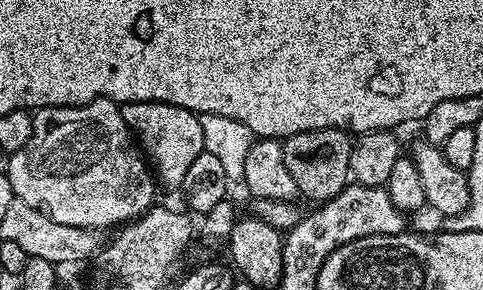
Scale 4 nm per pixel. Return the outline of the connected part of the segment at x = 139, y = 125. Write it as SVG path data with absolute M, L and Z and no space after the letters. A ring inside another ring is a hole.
M126 101L120 105L120 114L132 130L139 148L154 166L159 184L183 186L186 171L190 171L198 155L205 153L199 116L186 107L178 107L165 101Z

